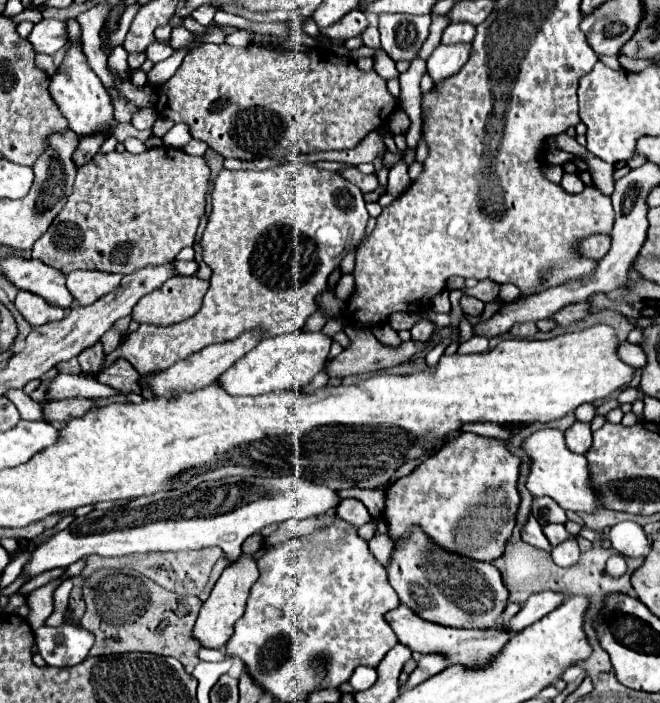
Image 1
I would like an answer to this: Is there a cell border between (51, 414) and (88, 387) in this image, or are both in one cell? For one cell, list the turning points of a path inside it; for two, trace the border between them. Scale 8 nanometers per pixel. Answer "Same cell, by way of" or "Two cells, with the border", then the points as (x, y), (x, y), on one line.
Two cells, with the border (47, 403), (58, 400), (67, 400), (68, 398), (94, 399)

